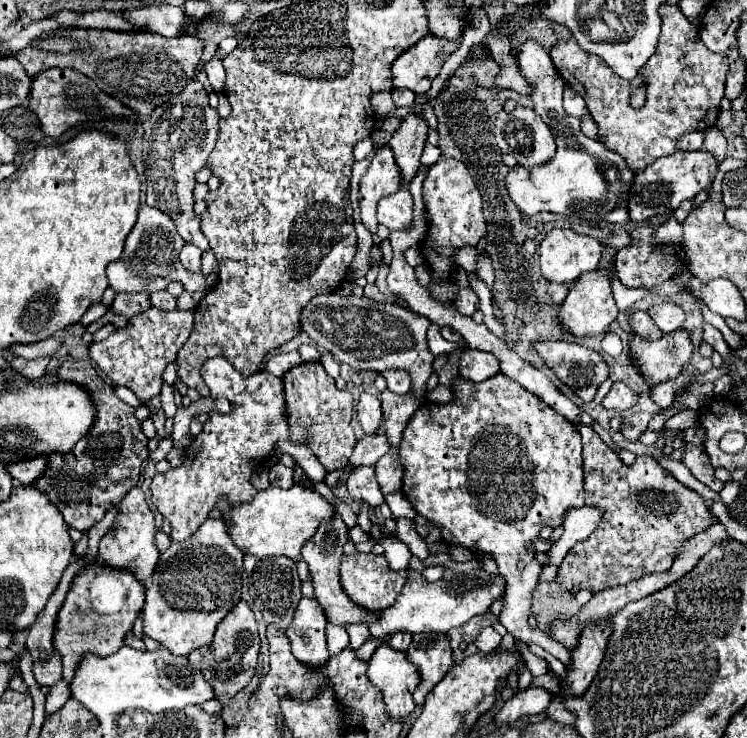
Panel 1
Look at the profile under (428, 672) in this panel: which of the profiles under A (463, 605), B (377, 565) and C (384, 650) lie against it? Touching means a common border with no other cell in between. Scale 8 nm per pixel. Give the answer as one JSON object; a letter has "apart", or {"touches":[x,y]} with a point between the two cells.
{"A":{"touches":[430,632]},"B":"apart","C":{"touches":[417,676]}}

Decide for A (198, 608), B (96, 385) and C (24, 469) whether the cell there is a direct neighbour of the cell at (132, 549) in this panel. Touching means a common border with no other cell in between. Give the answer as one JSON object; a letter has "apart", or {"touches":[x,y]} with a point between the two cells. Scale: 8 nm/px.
{"A":{"touches":[154,569]},"B":{"touches":[126,494]},"C":"apart"}

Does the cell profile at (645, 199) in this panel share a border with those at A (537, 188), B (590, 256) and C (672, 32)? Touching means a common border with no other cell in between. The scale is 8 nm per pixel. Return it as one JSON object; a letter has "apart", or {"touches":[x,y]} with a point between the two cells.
{"A":{"touches":[628,199]},"B":"apart","C":{"touches":[655,161]}}

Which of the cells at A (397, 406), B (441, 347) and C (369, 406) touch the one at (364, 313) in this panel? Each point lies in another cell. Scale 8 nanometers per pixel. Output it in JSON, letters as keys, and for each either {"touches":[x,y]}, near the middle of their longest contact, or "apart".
{"A":{"touches":[416,396]},"B":{"touches":[427,341]},"C":"apart"}

